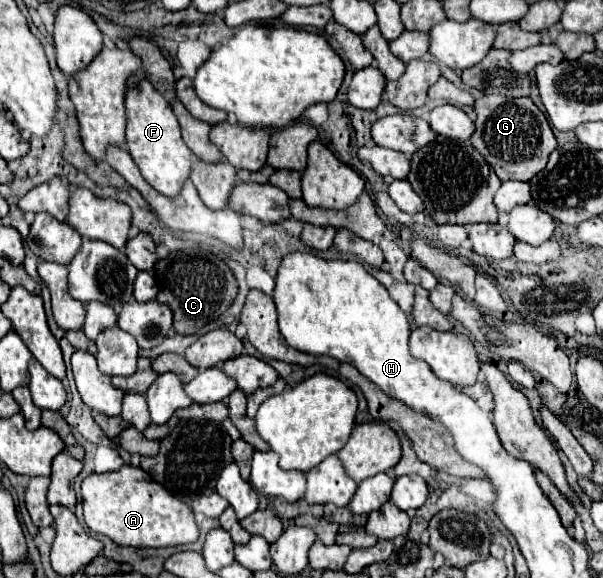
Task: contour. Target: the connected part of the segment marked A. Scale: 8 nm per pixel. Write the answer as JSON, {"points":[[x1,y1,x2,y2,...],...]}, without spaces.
{"points":[[121,466,115,472,105,474,91,474,81,484,81,496,83,496,83,510,85,510,85,522,95,534,103,534,111,538,113,542,122,547,133,548,163,548,166,544,191,544,199,538,199,528,193,518,193,510,189,504,177,500,165,486,153,482,153,480,137,480,133,474,143,474,141,468,135,466]]}

